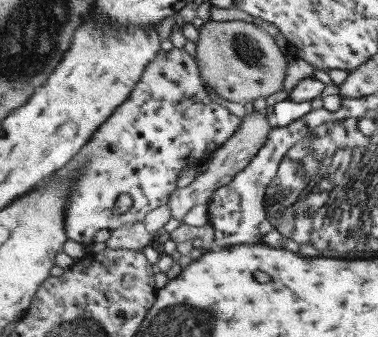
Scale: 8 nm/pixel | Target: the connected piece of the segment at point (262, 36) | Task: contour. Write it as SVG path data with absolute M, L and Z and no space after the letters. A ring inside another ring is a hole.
M242 20L207 22L201 28L197 61L201 74L206 79L206 86L213 88L220 97L243 105L248 102L253 103L256 98L262 98L262 96L267 98L284 90L284 80L288 76L288 58L278 46L276 38L260 25Z

